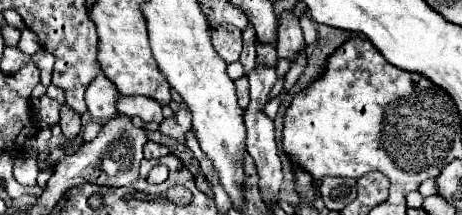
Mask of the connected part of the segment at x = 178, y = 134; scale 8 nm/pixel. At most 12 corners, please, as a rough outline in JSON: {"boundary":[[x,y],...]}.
{"boundary":[[184,102],[172,118],[164,118],[158,130],[184,142],[190,130],[190,110]]}

